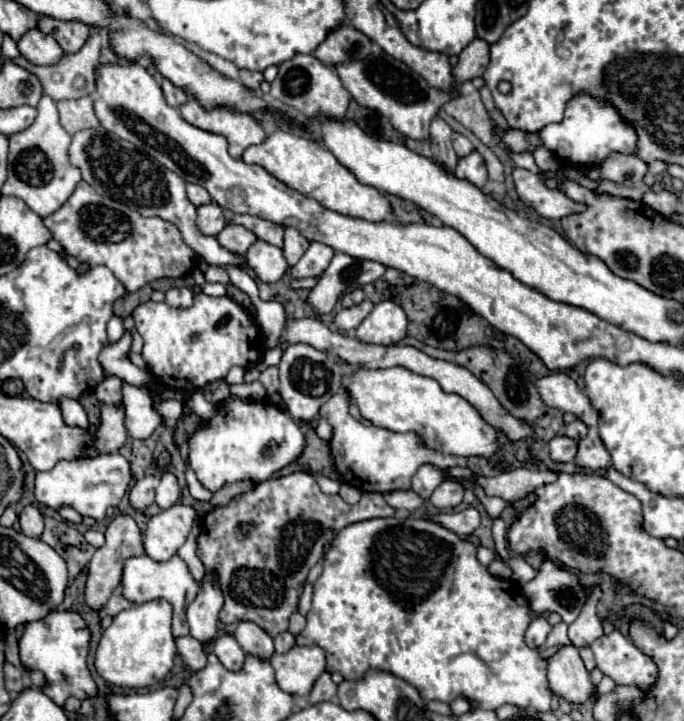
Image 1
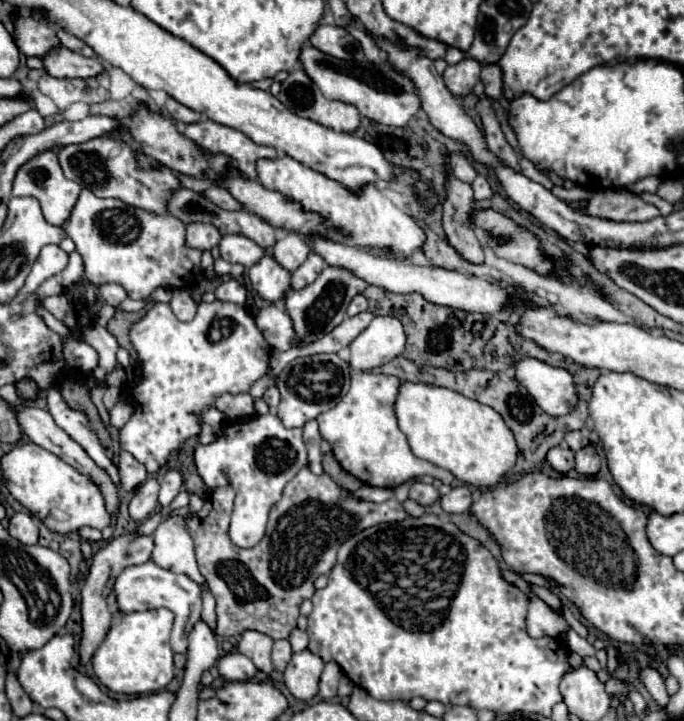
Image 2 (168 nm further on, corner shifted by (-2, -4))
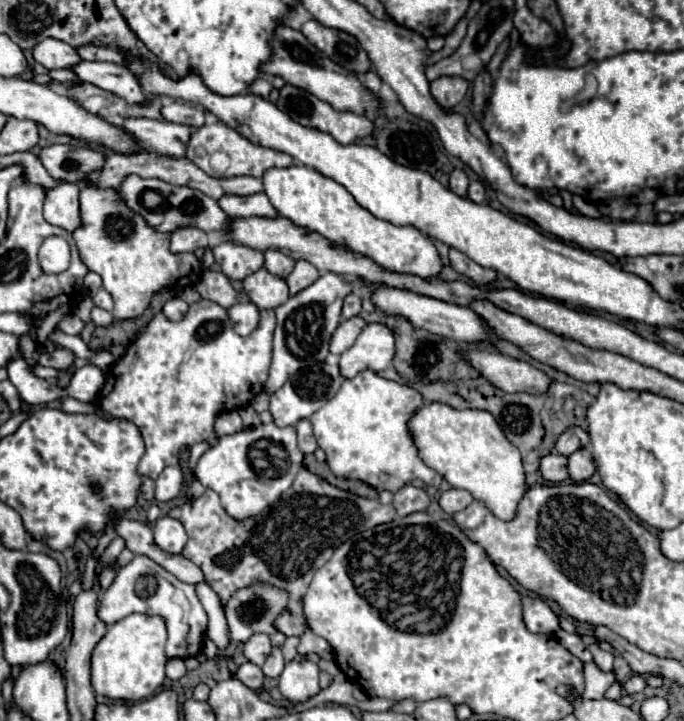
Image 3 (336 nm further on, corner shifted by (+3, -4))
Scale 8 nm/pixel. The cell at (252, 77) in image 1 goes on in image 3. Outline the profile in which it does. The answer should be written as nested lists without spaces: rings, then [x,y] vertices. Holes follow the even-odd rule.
[[[260,78],[258,82],[254,82],[254,84],[248,88],[248,92],[256,94],[256,96],[262,96],[262,98],[268,98],[270,90],[272,90],[272,84],[270,84],[268,78]]]

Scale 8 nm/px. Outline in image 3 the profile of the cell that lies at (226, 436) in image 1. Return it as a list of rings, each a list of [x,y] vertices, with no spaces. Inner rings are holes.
[[[270,422],[218,438],[218,444],[210,446],[198,460],[194,474],[206,488],[218,492],[224,510],[234,520],[244,522],[270,509],[280,494],[292,486],[302,460],[304,454],[296,442],[296,428],[280,428]]]

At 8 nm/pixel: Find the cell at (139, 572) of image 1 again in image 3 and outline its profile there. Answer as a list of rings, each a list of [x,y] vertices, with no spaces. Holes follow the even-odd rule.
[[[134,556],[130,564],[116,570],[116,578],[112,586],[104,592],[100,600],[98,616],[106,624],[114,624],[134,612],[158,614],[164,618],[166,628],[168,628],[168,644],[166,644],[168,658],[176,658],[176,656],[188,658],[188,656],[200,654],[208,618],[194,592],[194,586],[180,582],[174,574],[164,570],[160,564],[156,564],[148,556]]]

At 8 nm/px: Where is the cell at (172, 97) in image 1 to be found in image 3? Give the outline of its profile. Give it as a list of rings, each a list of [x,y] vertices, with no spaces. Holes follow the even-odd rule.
[[[180,100],[164,106],[162,116],[168,122],[176,122],[176,124],[192,126],[192,128],[198,128],[204,124],[204,110],[200,106],[192,106],[192,104],[180,102]]]

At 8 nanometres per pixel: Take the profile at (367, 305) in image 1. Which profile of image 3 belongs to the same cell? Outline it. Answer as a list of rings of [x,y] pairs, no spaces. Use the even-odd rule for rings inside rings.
[[[354,316],[354,318],[348,318],[348,320],[342,320],[340,326],[336,328],[336,332],[332,334],[332,340],[330,340],[330,352],[332,354],[342,354],[346,348],[350,348],[358,334],[362,332],[362,328],[366,326],[364,318],[360,316]]]

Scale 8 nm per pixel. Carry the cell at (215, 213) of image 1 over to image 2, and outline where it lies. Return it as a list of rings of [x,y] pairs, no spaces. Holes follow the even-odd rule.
[[[203,222],[189,224],[187,226],[185,244],[189,248],[195,248],[195,250],[211,250],[219,242],[221,242],[221,234],[219,234],[219,230],[215,230],[215,226],[203,224]]]

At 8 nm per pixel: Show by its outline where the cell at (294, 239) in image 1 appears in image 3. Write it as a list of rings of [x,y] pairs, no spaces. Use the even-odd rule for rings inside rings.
[[[266,250],[266,270],[270,270],[270,274],[286,278],[290,274],[290,270],[294,268],[294,260],[278,250]]]

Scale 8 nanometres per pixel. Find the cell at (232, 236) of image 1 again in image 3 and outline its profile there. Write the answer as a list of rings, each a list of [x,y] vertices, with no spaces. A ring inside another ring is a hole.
[[[230,240],[214,246],[212,252],[222,272],[230,280],[242,280],[250,276],[254,270],[260,270],[264,266],[264,252],[230,242]]]

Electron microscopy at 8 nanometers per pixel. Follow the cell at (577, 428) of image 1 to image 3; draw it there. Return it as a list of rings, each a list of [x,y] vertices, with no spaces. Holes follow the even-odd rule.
[[[570,426],[556,442],[556,452],[558,454],[564,454],[564,456],[570,456],[572,452],[580,450],[580,448],[588,448],[590,444],[590,438],[588,438],[588,432],[582,430],[580,426]]]

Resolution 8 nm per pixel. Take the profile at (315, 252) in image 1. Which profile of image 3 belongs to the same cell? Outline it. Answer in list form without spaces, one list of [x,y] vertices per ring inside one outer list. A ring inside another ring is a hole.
[[[296,260],[292,274],[286,278],[290,296],[294,296],[294,294],[298,294],[298,290],[304,290],[306,286],[310,286],[310,282],[314,282],[318,276],[320,276],[320,272],[308,260]]]

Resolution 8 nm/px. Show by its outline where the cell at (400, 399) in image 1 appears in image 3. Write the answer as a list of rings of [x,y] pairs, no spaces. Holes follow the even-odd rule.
[[[426,402],[410,416],[408,432],[418,448],[420,460],[436,470],[450,486],[468,490],[498,518],[514,518],[516,506],[526,492],[524,468],[518,448],[508,442],[490,412],[474,408],[458,410],[442,402]]]

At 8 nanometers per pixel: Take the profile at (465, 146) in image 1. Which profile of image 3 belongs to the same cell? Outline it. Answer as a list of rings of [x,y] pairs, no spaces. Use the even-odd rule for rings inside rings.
[[[452,170],[452,174],[450,174],[450,190],[452,192],[456,192],[458,196],[466,196],[466,192],[468,192],[468,176],[466,176],[466,172],[464,170]]]

